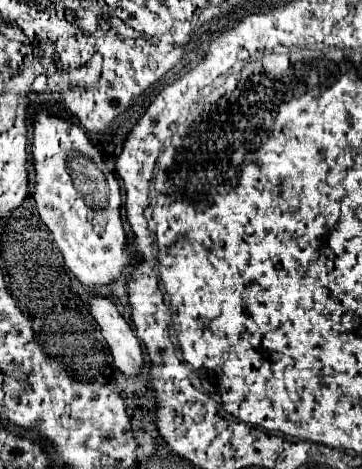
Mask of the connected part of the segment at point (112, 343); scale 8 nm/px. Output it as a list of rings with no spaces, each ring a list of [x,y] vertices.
[[[93,295],[89,301],[89,311],[97,321],[109,351],[113,355],[113,363],[127,377],[137,377],[143,373],[143,353],[139,347],[139,339],[127,321],[119,315],[117,307],[99,295]]]

